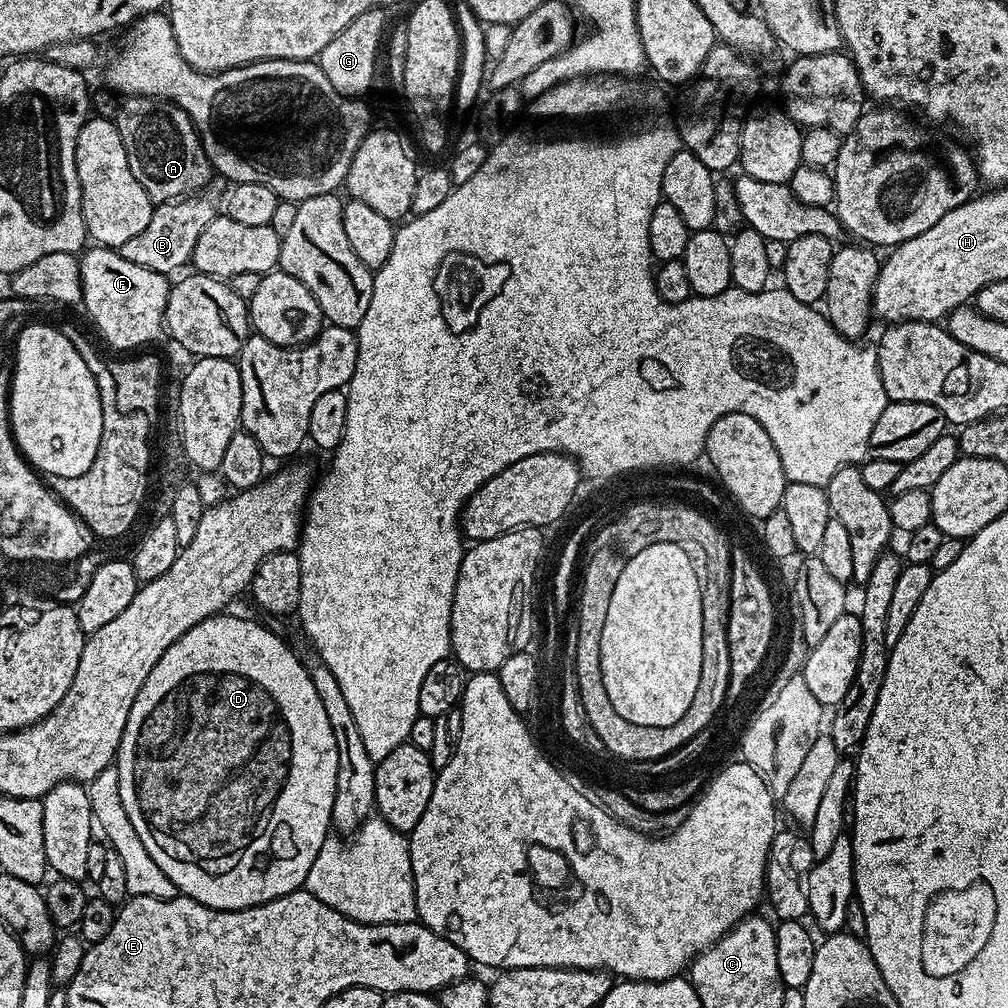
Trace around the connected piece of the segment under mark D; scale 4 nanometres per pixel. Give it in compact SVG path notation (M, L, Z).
M228 615L211 616L198 622L198 626L182 634L182 638L158 658L146 682L142 682L134 706L130 706L126 730L114 763L118 770L122 806L126 806L126 814L130 814L130 822L134 830L138 830L138 838L142 838L142 846L150 850L150 858L158 862L162 874L170 878L177 893L211 908L233 912L265 904L304 888L310 866L314 866L314 858L318 858L318 850L322 850L322 842L328 839L332 828L334 782L338 782L338 746L334 742L334 730L330 730L330 718L326 718L326 710L322 707L322 698L318 698L318 690L314 690L307 668L296 657L290 644L256 620Z

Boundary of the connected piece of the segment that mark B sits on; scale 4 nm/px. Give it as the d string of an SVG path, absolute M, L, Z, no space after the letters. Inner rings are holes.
M204 190L199 194L181 196L179 200L166 200L157 203L150 214L150 222L134 238L122 242L118 249L126 262L134 262L138 266L146 266L146 270L154 270L165 274L179 273L183 264L187 265L194 254L194 246L198 246L198 238L202 230L214 222L218 214L216 196L212 190Z

